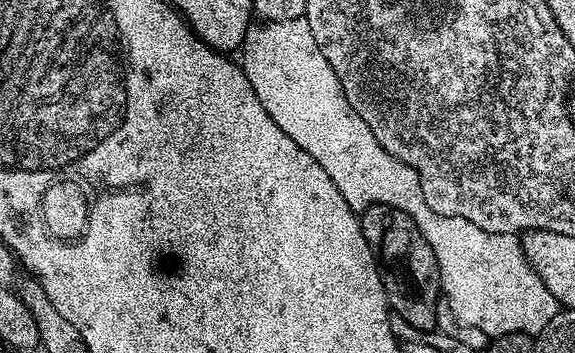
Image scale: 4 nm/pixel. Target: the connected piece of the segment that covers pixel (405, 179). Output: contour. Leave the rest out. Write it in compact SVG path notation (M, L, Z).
M287 16L278 22L262 21L246 30L243 51L245 62L243 69L251 88L259 96L263 108L331 176L335 188L354 208L366 206L387 206L393 210L403 211L419 228L419 232L431 244L433 255L437 261L437 273L441 280L441 288L446 303L454 310L456 319L464 325L479 328L490 337L507 334L540 334L547 324L559 312L559 303L551 292L547 292L547 284L539 280L539 276L529 266L521 243L514 235L483 232L471 220L463 220L459 216L437 214L425 202L421 191L421 181L417 170L406 162L401 162L393 154L389 154L375 140L371 128L363 124L363 116L347 104L347 96L343 96L343 88L337 83L335 72L331 72L331 64L327 64L327 56L319 52L319 44L315 44L315 36L311 36L311 24L303 16Z

